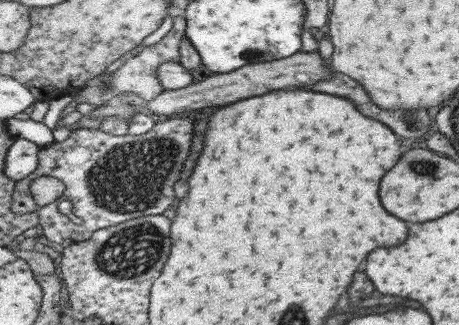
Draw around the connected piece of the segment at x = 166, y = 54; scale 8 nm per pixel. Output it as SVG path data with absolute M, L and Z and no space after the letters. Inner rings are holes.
M185 17L173 19L172 28L159 42L143 48L140 53L127 59L119 69L113 72L113 84L104 94L105 100L111 100L120 93L125 93L125 91L139 94L143 99L149 101L161 95L163 86L161 86L159 74L157 74L159 73L159 67L162 67L163 63L169 63L169 61L181 62L182 53L180 48L183 39L185 39L185 27L187 27Z

